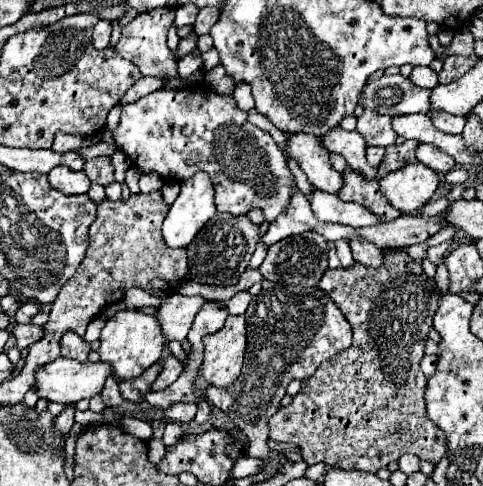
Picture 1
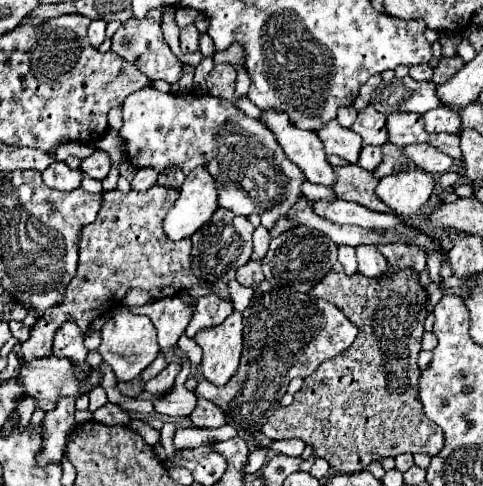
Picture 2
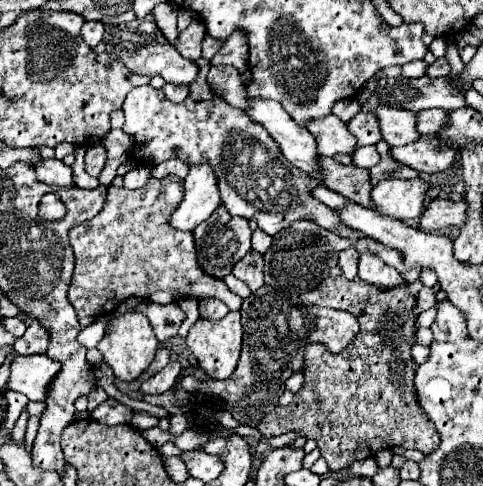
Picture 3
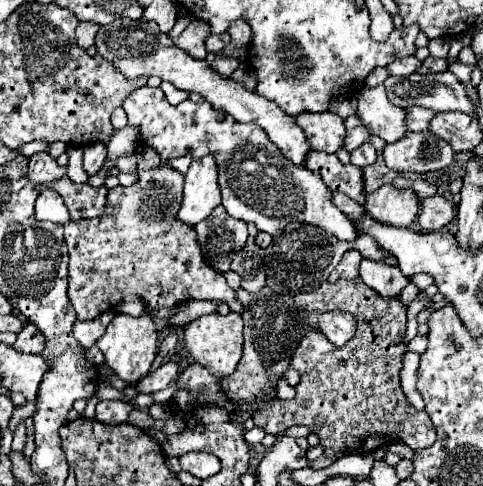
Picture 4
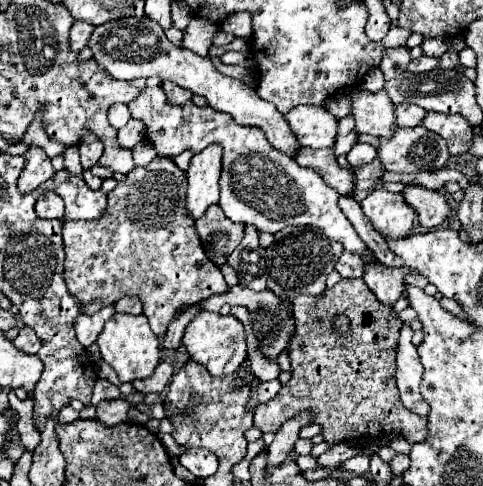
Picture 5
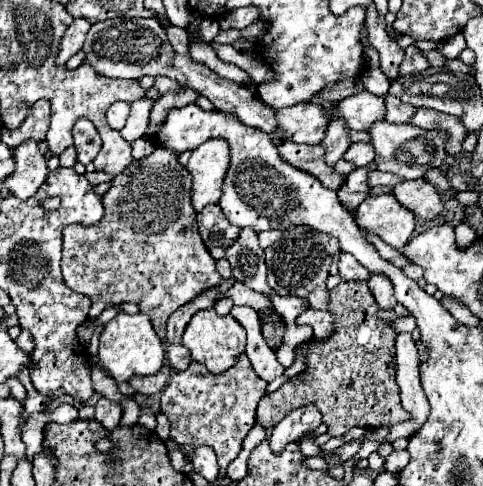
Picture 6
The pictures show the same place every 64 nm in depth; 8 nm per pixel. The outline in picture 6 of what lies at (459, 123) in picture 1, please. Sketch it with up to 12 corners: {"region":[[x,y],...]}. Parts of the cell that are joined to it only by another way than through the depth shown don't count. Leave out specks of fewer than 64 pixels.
{"region":[[386,94],[386,120],[408,124],[416,114],[414,106]]}

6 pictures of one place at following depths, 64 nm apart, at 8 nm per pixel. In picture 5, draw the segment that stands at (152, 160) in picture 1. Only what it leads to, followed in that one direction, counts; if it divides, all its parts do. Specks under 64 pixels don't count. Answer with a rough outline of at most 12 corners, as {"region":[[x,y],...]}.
{"region":[[162,88],[128,102],[160,156],[222,146],[220,206],[276,234],[314,226],[374,264],[318,172],[260,128]]}

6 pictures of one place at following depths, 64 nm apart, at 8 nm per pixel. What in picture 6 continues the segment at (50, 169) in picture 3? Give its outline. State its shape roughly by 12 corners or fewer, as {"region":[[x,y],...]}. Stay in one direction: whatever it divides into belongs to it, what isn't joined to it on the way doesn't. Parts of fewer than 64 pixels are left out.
{"region":[[32,140],[14,150],[16,170],[4,184],[28,200],[48,176]]}

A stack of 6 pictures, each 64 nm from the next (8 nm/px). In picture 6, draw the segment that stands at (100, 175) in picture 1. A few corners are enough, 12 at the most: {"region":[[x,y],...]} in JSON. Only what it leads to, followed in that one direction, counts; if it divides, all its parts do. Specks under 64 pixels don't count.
{"region":[[88,120],[74,126],[80,164],[90,164],[102,148],[98,130]]}

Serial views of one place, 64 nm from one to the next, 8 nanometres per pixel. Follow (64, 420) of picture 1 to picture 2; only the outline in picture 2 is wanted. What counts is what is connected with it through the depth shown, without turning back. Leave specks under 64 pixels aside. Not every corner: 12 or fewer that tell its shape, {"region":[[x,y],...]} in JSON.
{"region":[[74,398],[44,416],[38,464],[60,462],[74,430]]}

